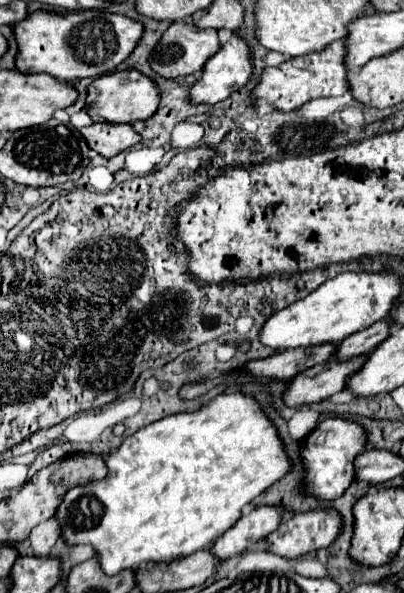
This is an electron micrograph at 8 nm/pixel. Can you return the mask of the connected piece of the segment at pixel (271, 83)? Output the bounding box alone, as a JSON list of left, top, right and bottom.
[253,37,349,111]

